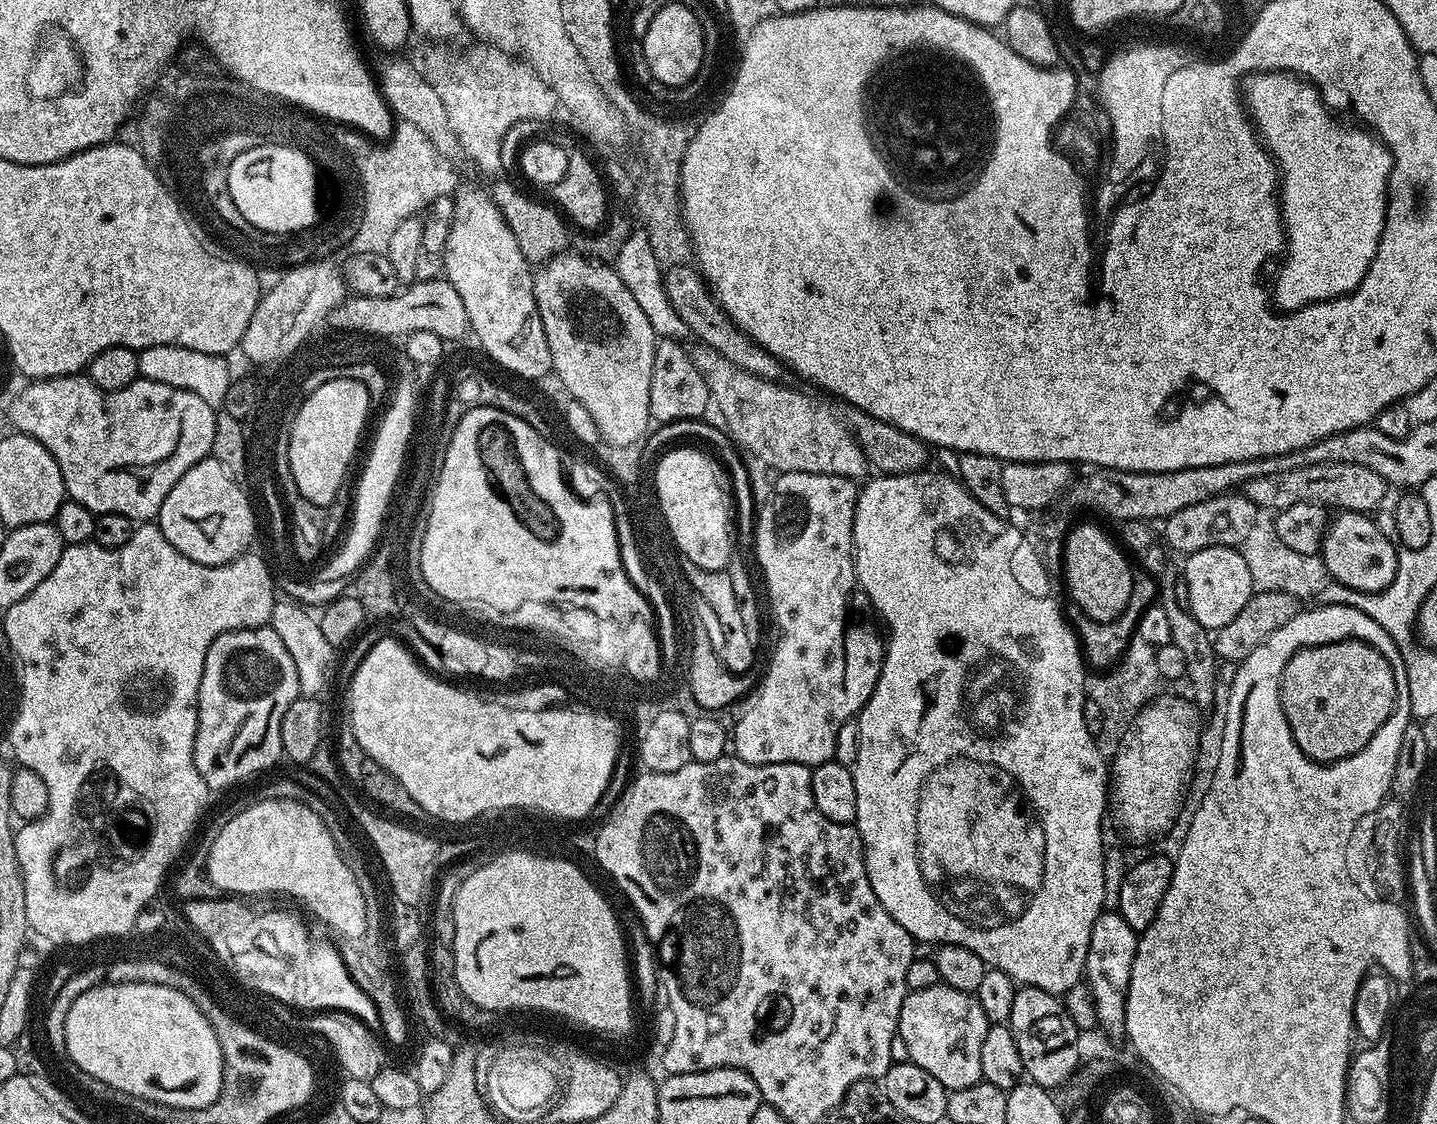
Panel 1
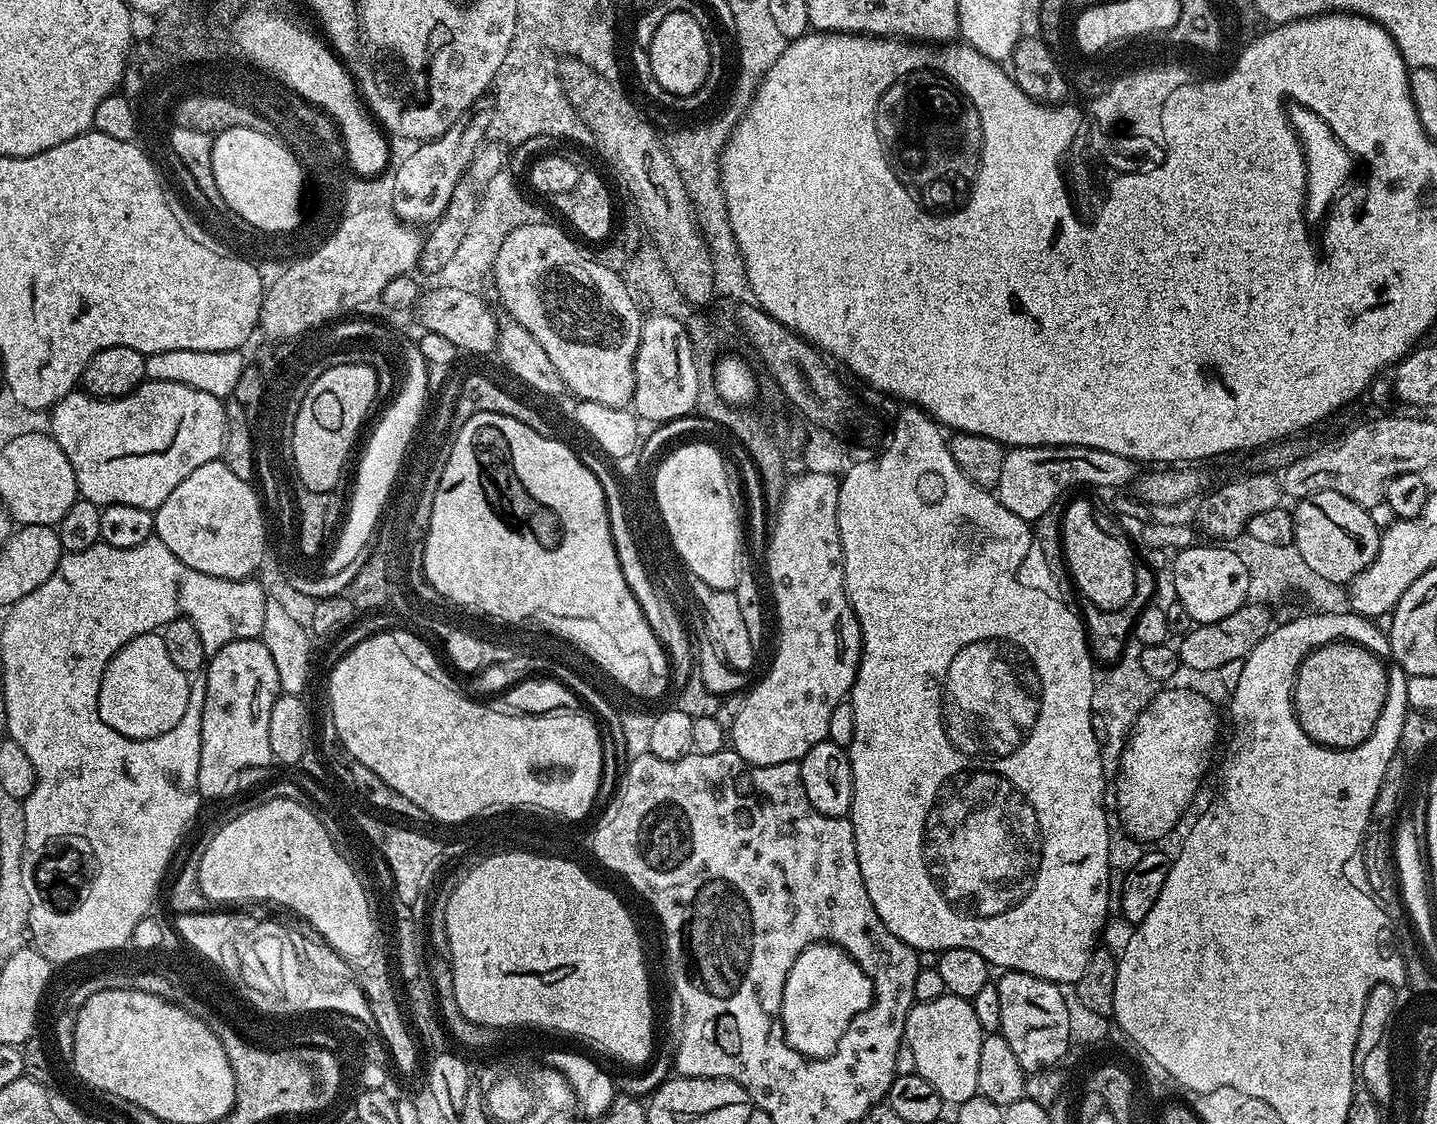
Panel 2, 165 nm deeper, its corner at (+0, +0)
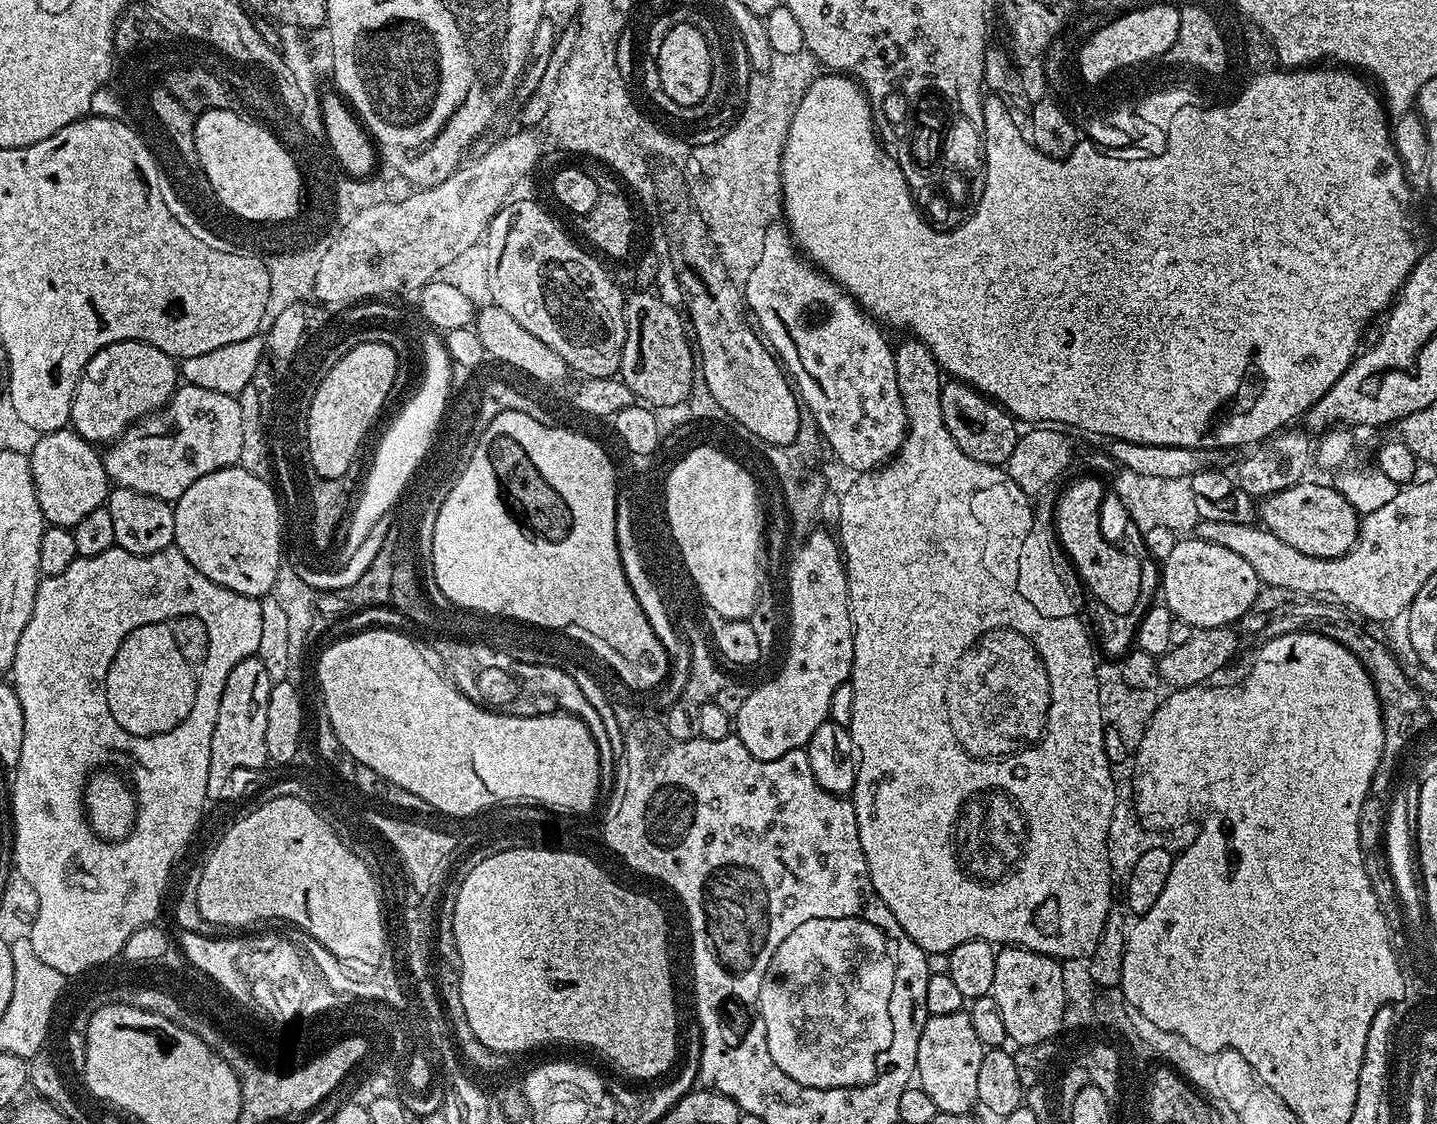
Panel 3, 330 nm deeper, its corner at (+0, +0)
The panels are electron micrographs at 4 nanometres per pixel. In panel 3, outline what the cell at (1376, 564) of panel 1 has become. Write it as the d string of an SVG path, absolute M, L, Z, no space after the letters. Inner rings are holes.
M1308 483L1295 484L1290 486L1290 490L1282 490L1267 497L1258 512L1263 527L1282 538L1286 546L1302 550L1302 554L1310 554L1322 560L1346 555L1360 536L1361 517L1335 487Z

